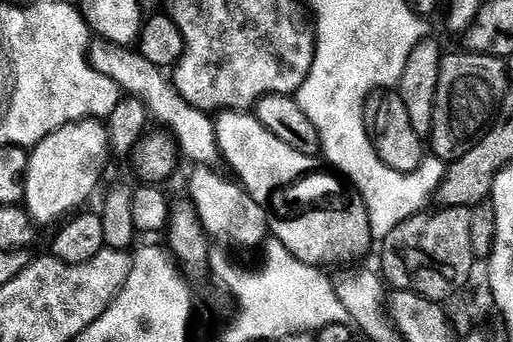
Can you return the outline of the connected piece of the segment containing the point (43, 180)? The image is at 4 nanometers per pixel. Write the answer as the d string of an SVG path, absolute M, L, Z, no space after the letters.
M98 120L70 122L33 147L29 156L25 210L35 223L57 223L71 212L85 207L82 205L93 196L94 189L106 170L106 161L112 158L110 134Z

